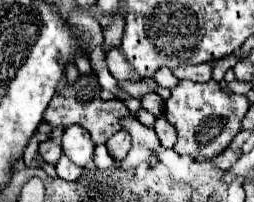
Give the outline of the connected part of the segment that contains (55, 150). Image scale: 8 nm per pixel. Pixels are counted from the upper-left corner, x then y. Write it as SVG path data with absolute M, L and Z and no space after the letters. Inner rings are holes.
M48 138L48 140L40 142L40 154L48 164L56 164L58 158L62 156L62 146L60 146L60 142Z

